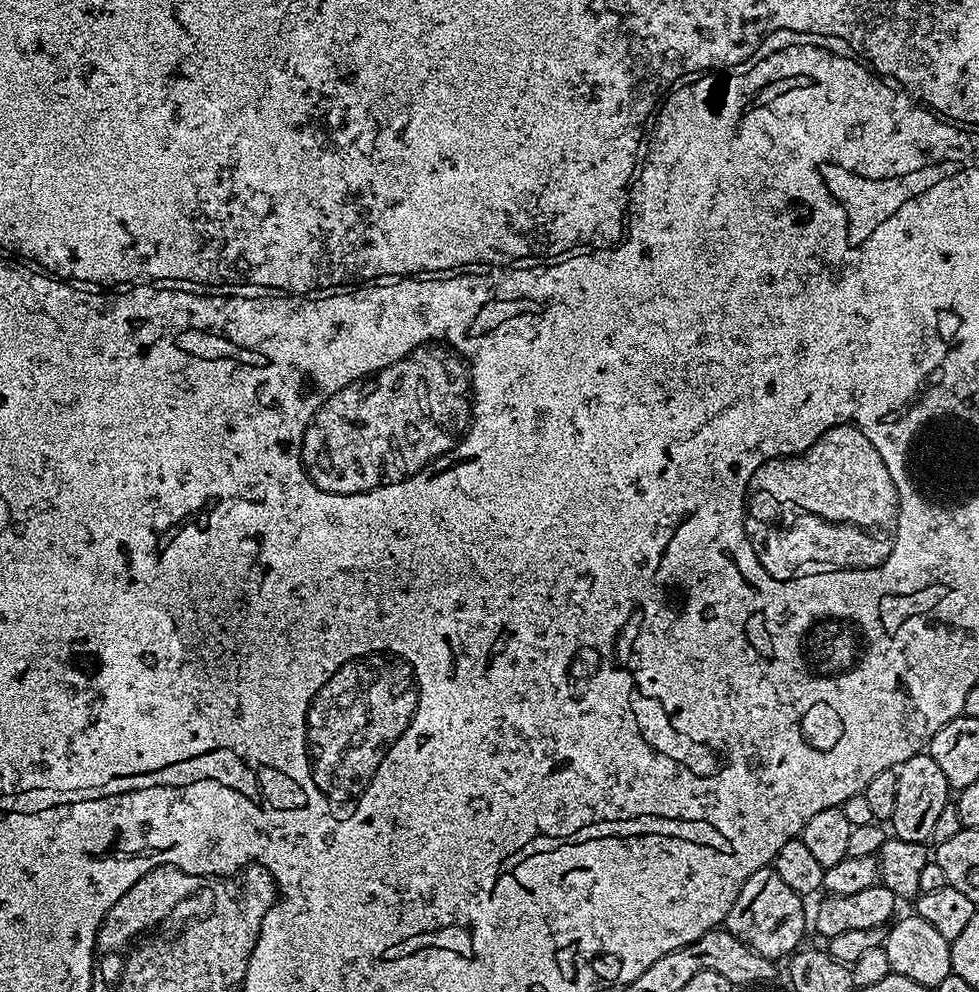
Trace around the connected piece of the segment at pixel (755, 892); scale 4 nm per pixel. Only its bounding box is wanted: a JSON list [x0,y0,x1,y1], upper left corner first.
[726,867,805,962]

